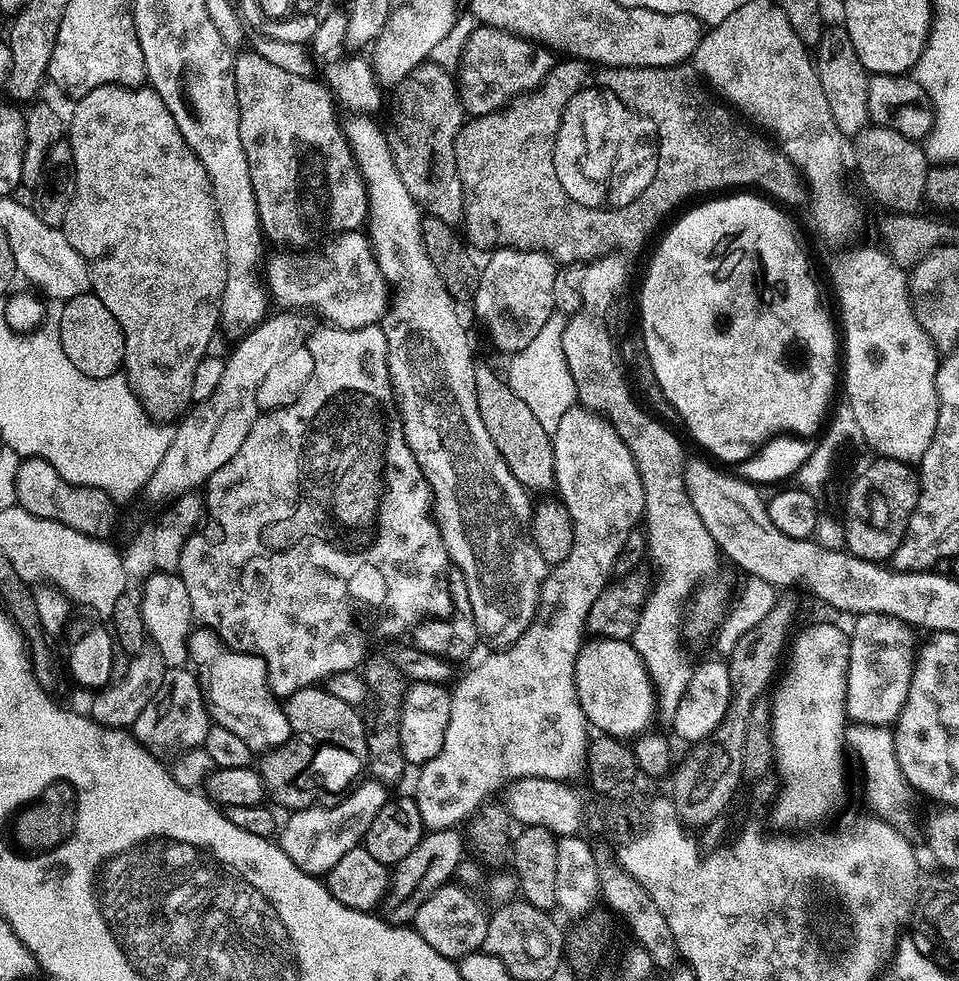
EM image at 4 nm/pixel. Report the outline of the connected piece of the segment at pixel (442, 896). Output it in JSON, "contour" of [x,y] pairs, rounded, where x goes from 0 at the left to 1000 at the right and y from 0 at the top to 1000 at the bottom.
{"contour":[[[468,899],[453,907],[453,911],[448,911],[448,915],[436,924],[432,945],[436,953],[444,956],[453,968],[457,968],[457,972],[478,981],[482,976],[504,967],[509,935],[510,931],[505,930],[504,924],[486,906],[479,905],[475,899]]]}

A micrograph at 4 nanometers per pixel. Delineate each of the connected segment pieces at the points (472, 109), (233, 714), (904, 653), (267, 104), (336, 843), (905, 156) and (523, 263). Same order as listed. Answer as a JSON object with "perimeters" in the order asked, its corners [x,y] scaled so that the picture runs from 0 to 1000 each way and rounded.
{"perimeters":[[[[497,27],[490,35],[483,61],[478,68],[480,104],[484,108],[485,115],[489,119],[495,120],[531,109],[535,102],[541,102],[543,98],[550,98],[552,94],[558,93],[570,81],[581,64],[581,58],[576,50],[559,44],[558,41],[537,37],[535,33],[529,31]]],[[[204,638],[196,651],[196,672],[208,692],[209,704],[213,707],[217,729],[224,741],[241,744],[246,751],[252,752],[252,756],[257,756],[257,760],[261,760],[264,769],[278,769],[286,762],[293,762],[304,751],[304,741],[296,727],[296,718],[284,707],[279,695],[279,676],[274,671],[262,669],[260,665],[247,665],[218,640]]],[[[899,626],[898,628],[892,629],[887,634],[889,635],[888,644],[886,640],[886,647],[884,648],[884,653],[886,654],[886,675],[884,676],[884,686],[882,687],[882,712],[880,713],[882,716],[882,724],[884,725],[884,733],[887,737],[906,738],[912,742],[933,739],[934,734],[938,730],[941,720],[947,710],[949,695],[951,694],[951,682],[955,680],[955,671],[957,668],[957,652],[955,656],[955,648],[957,648],[956,641],[945,634],[941,634],[936,630],[925,628],[924,626]]],[[[266,51],[251,52],[245,58],[246,66],[246,91],[248,92],[248,112],[250,113],[250,140],[252,141],[252,153],[257,153],[257,161],[261,169],[261,186],[265,190],[267,199],[267,209],[269,210],[269,222],[275,232],[276,242],[288,249],[293,249],[296,253],[321,253],[333,241],[338,241],[341,236],[353,239],[359,236],[370,236],[381,231],[385,223],[384,217],[384,194],[380,188],[380,181],[375,171],[371,168],[370,157],[363,147],[362,137],[359,135],[357,118],[350,115],[352,111],[351,103],[340,85],[330,80],[302,75],[302,71],[294,71],[286,67],[286,63],[277,63]]],[[[391,793],[372,798],[355,817],[344,824],[311,824],[299,829],[300,837],[295,837],[290,848],[293,866],[319,891],[331,895],[341,894],[345,885],[353,879],[357,871],[379,861],[382,846],[390,838],[394,826],[403,822],[407,807]]],[[[906,128],[896,139],[892,140],[891,147],[893,147],[893,173],[906,198],[920,211],[926,212],[922,214],[930,218],[955,218],[962,213],[959,211],[965,211],[966,201],[964,195],[966,194],[970,161],[964,156],[962,150],[956,144],[941,138],[931,130]]],[[[519,253],[512,258],[509,270],[501,274],[498,298],[494,307],[496,322],[509,333],[509,343],[529,361],[537,361],[553,353],[553,348],[565,336],[569,324],[578,321],[578,287],[582,276],[581,266],[569,257],[554,257],[551,253]]]]}

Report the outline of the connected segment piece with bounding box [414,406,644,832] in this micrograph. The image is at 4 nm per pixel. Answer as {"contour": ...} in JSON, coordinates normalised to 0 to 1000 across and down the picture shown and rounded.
{"contour":[[[597,414],[590,422],[586,422],[586,428],[582,431],[582,438],[575,443],[576,458],[578,459],[578,487],[580,488],[579,501],[584,502],[583,513],[587,514],[592,526],[596,530],[596,549],[590,566],[583,572],[584,576],[577,578],[571,584],[571,589],[565,597],[563,607],[563,622],[558,634],[550,640],[537,655],[530,660],[522,660],[520,663],[513,663],[509,670],[502,675],[497,681],[492,681],[485,687],[484,691],[470,702],[471,715],[469,716],[469,740],[465,740],[465,752],[461,756],[461,765],[448,773],[448,777],[437,780],[438,792],[434,795],[434,807],[432,814],[436,826],[440,830],[440,838],[446,848],[456,848],[462,844],[473,844],[483,841],[498,825],[514,814],[513,811],[522,806],[535,795],[544,793],[569,793],[570,795],[585,795],[587,797],[601,797],[604,791],[610,790],[613,782],[613,759],[615,757],[615,739],[607,720],[603,716],[603,703],[599,695],[599,683],[601,672],[605,662],[611,652],[612,628],[616,619],[624,612],[624,608],[633,599],[641,584],[641,574],[653,557],[653,548],[657,547],[659,541],[668,537],[672,528],[672,496],[669,487],[665,483],[665,475],[649,446],[640,438],[640,434],[623,420],[616,420],[608,414]]]}

